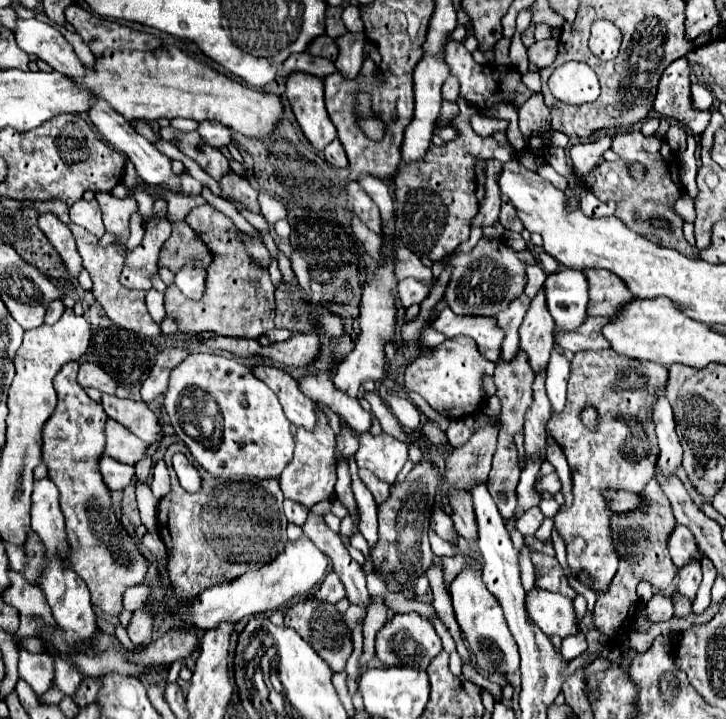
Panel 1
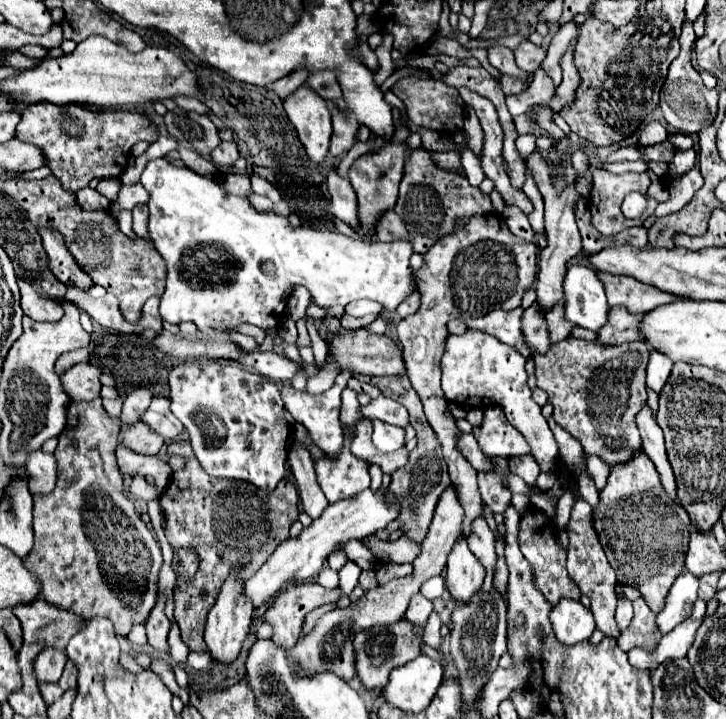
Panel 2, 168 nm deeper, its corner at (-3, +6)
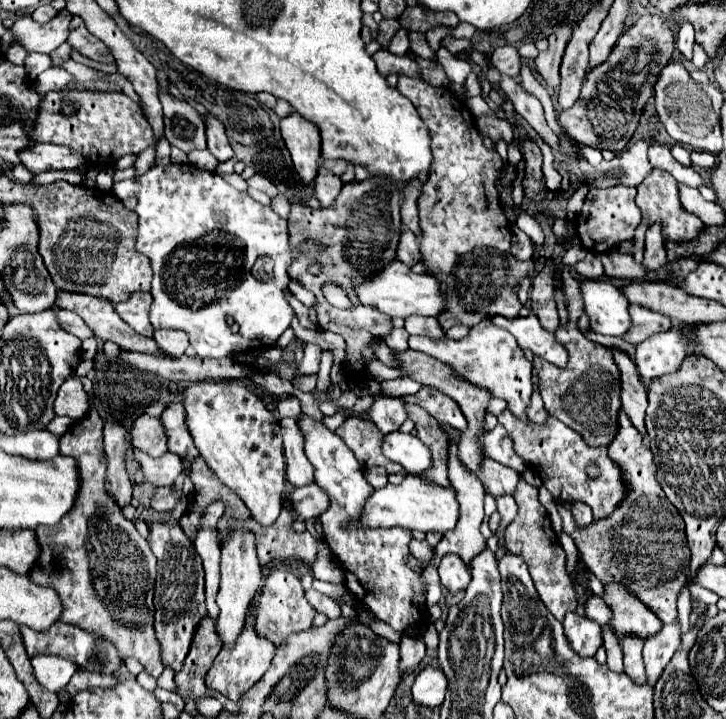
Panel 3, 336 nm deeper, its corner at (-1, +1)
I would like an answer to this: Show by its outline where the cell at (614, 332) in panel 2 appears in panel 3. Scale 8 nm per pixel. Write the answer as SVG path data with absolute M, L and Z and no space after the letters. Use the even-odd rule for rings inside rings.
M631 304L629 306L629 314L633 318L633 326L631 330L623 336L625 342L629 344L637 344L643 342L645 338L657 334L657 332L665 332L671 328L671 320L665 318L659 312L653 312L649 308L643 308L639 304Z

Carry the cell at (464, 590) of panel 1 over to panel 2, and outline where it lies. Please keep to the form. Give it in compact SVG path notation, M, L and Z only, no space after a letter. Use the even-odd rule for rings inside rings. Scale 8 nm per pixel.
M459 539L447 559L447 577L445 585L457 605L467 605L473 595L483 587L485 569L479 565L479 559L469 551L467 541Z

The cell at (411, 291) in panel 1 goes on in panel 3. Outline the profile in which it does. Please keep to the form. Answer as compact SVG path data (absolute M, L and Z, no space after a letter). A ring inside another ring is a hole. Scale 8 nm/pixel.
M427 316L405 318L405 330L409 334L421 334L421 336L429 336L429 338L443 338L445 336L437 318L427 318Z

